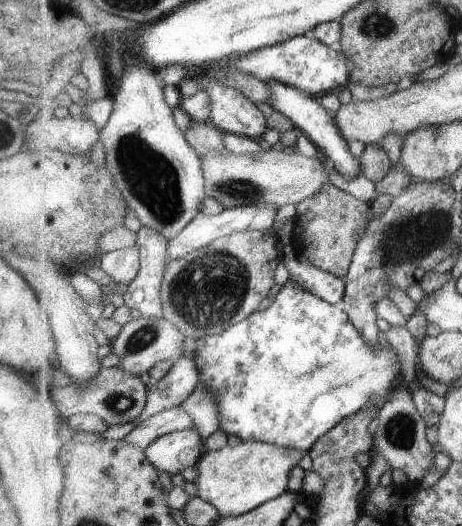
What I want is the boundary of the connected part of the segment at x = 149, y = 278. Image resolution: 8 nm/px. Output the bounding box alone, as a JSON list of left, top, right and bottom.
[123,225,171,318]

